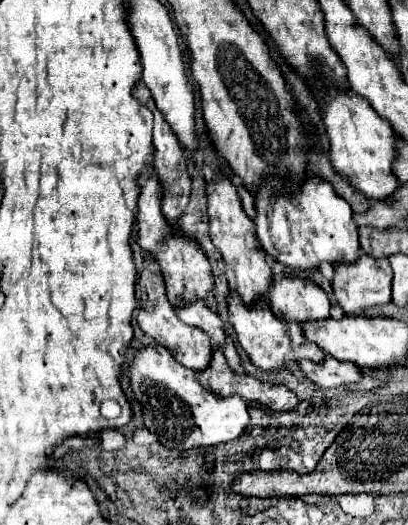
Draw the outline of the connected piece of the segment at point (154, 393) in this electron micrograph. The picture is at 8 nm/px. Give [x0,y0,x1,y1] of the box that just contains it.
[129,343,247,451]

